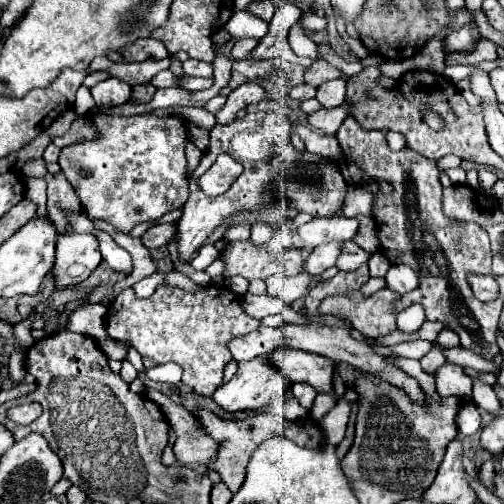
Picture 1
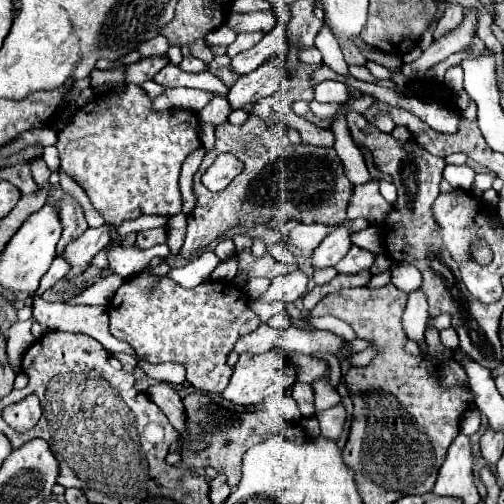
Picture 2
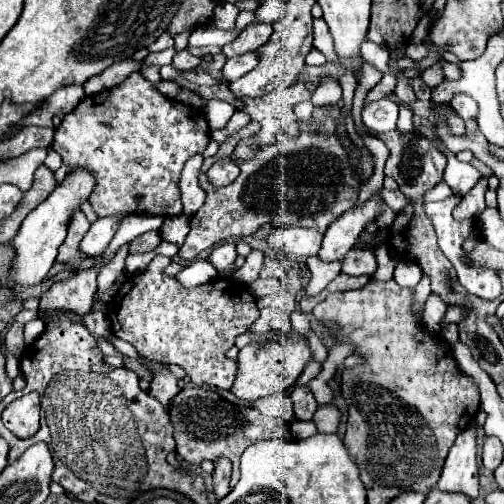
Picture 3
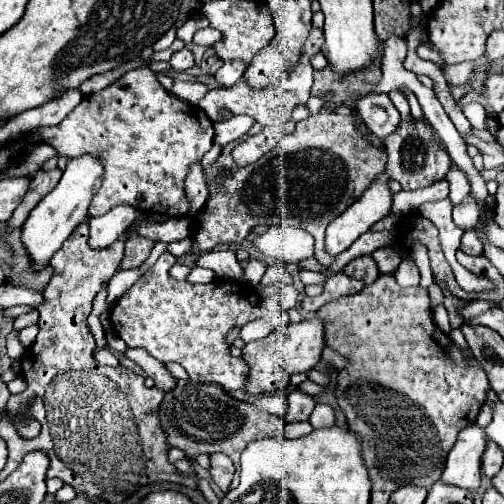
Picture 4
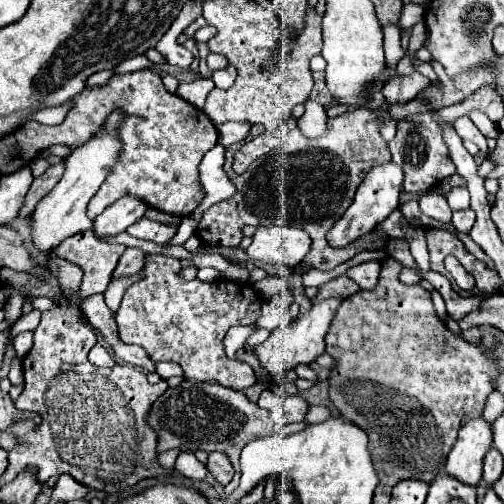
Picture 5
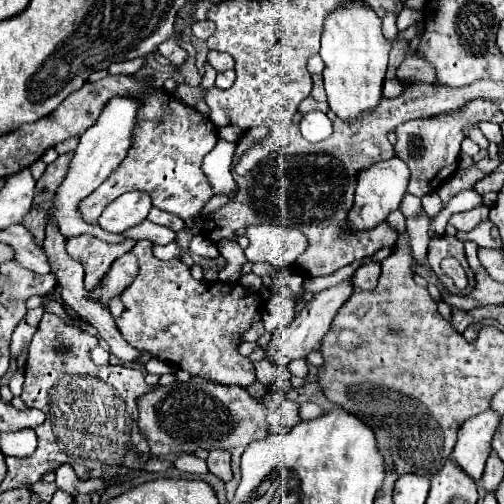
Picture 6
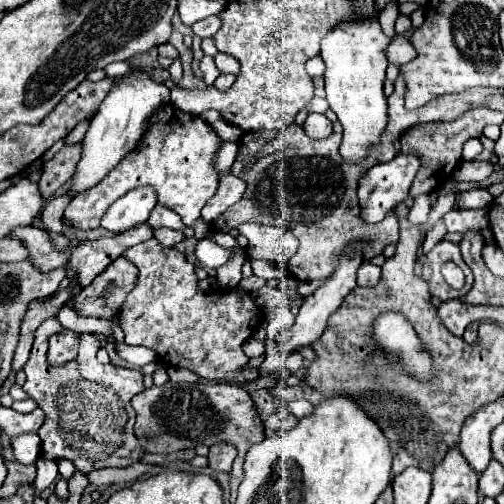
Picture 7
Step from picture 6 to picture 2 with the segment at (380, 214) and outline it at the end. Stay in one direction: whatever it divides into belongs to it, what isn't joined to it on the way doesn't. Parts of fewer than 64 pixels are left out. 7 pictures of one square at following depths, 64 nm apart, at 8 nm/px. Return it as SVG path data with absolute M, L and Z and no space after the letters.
M338 228L330 236L326 236L322 244L316 248L316 252L312 254L312 266L314 268L336 266L336 262L342 260L348 248L350 248L350 234L346 228Z

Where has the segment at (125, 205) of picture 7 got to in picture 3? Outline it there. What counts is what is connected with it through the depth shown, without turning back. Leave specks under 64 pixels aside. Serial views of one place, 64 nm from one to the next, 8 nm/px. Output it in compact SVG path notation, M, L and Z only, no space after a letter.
M116 216L100 218L98 222L94 222L78 246L80 254L82 256L102 254L106 250L106 246L110 244L110 240L118 228L118 222L120 222L120 218L116 218Z

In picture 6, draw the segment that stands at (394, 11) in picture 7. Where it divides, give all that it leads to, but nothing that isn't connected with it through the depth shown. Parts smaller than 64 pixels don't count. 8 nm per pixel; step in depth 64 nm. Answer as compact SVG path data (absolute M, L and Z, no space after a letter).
M386 14L382 18L382 32L386 36L386 40L394 42L398 38L398 28L396 28L396 16L394 14Z

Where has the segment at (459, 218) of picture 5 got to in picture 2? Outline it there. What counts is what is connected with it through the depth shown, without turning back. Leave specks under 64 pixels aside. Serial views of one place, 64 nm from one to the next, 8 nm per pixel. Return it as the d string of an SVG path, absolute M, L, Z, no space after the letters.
M476 174L476 190L474 190L474 194L476 194L476 198L480 198L482 196L482 192L486 190L486 188L492 188L492 180L494 180L494 176L492 174Z

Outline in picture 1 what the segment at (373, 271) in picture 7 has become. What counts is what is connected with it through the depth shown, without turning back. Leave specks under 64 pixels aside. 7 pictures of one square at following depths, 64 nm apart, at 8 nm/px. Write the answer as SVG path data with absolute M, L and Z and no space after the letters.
M348 240L348 242L344 242L342 246L344 246L344 248L340 248L340 256L338 256L338 260L336 260L338 270L350 272L350 270L356 270L360 264L368 262L370 252L362 250L362 248L360 248L356 242Z

